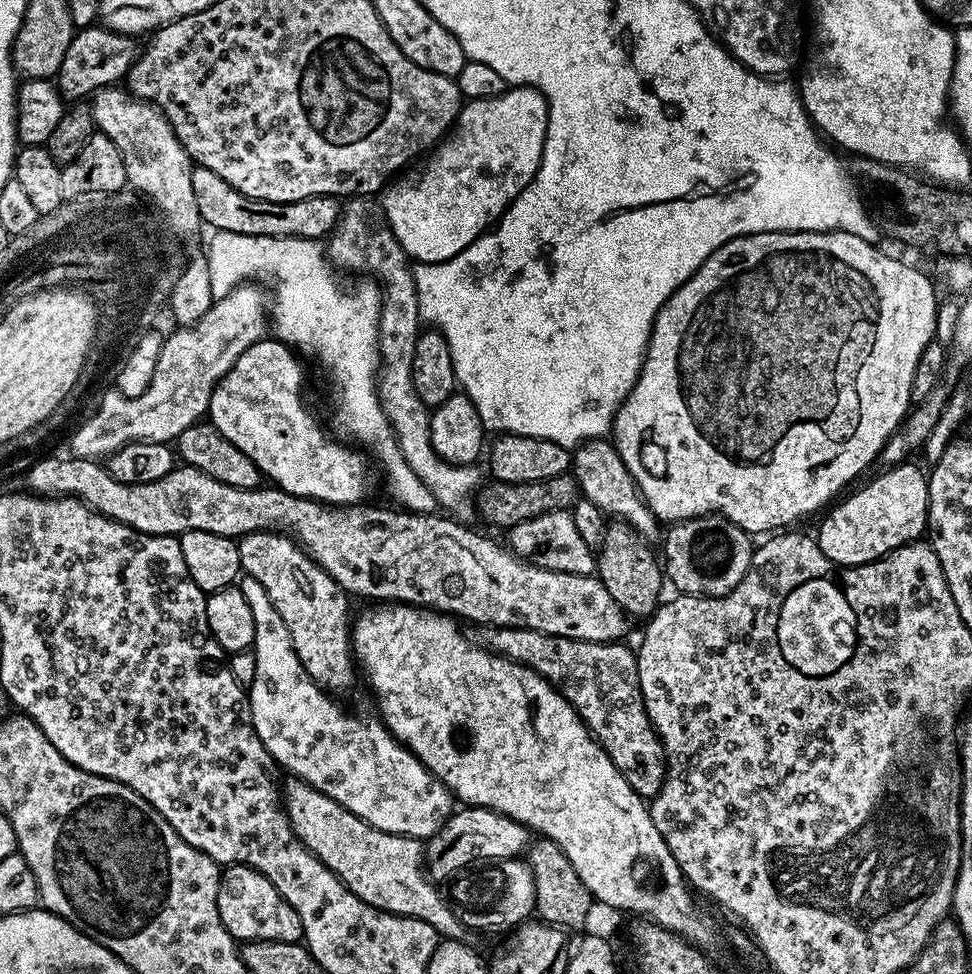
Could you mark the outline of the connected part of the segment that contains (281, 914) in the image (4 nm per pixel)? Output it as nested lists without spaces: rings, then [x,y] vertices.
[[[230,864],[221,871],[216,905],[222,926],[226,926],[237,942],[273,940],[295,944],[303,937],[302,918],[298,918],[298,910],[294,910],[294,906],[278,894],[264,875],[246,864]]]

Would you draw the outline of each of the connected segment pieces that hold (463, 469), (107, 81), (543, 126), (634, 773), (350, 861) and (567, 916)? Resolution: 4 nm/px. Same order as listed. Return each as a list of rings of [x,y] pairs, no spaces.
[[[407,355],[396,356],[392,365],[387,368],[388,365],[378,380],[380,403],[384,406],[386,418],[392,424],[392,431],[396,433],[404,461],[414,470],[414,474],[418,474],[420,481],[428,487],[428,492],[434,494],[437,505],[449,517],[461,522],[471,521],[474,497],[482,484],[479,467],[476,464],[447,464],[442,458],[438,458],[428,437],[429,409],[424,407],[423,402],[412,391],[411,359]]]
[[[103,26],[81,28],[73,31],[70,46],[66,46],[66,58],[62,58],[60,71],[54,80],[60,95],[68,102],[80,102],[102,88],[119,85],[132,69],[138,55],[138,44],[133,37],[115,32]]]
[[[512,86],[501,96],[468,100],[461,107],[447,139],[431,149],[428,165],[425,168],[409,167],[403,175],[393,179],[379,197],[378,203],[386,214],[388,225],[394,230],[394,238],[398,238],[405,254],[421,264],[440,264],[454,258],[483,236],[534,178],[542,158],[547,129],[548,103],[536,88]]]
[[[484,626],[479,629],[478,640],[489,652],[497,652],[527,668],[532,668],[539,676],[544,676],[557,685],[566,699],[576,708],[577,714],[584,719],[586,727],[592,731],[596,741],[604,747],[606,754],[618,766],[622,778],[630,782],[630,786],[640,796],[651,798],[657,796],[664,784],[666,761],[664,759],[664,743],[656,735],[656,728],[644,709],[644,699],[638,678],[636,652],[627,648],[624,642],[609,642],[599,644],[589,640],[571,640],[554,634],[542,634],[538,630],[525,628],[494,628]]]
[[[304,780],[289,781],[283,785],[282,799],[294,834],[354,895],[383,912],[430,922],[441,937],[465,939],[461,917],[448,909],[426,875],[426,852],[417,837],[378,830]]]
[[[536,838],[526,849],[526,863],[534,878],[535,915],[543,923],[554,924],[561,930],[582,927],[592,912],[594,897],[590,890],[586,890],[582,878],[578,878],[578,870],[570,866],[570,858],[566,858],[566,854],[553,840]]]

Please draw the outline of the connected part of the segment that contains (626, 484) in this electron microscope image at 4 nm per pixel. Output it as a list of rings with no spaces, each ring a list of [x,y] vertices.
[[[611,439],[586,440],[582,444],[577,444],[570,456],[570,471],[578,482],[583,499],[594,502],[594,506],[601,508],[605,514],[611,514],[617,520],[626,521],[645,540],[656,542],[661,539],[661,521],[657,520],[648,503],[644,501],[643,494],[638,490],[630,470],[626,470]]]

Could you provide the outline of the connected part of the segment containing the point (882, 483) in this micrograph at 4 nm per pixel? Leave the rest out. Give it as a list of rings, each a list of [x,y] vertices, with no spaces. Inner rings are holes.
[[[905,462],[885,467],[883,471],[881,476],[874,477],[857,492],[849,491],[843,497],[845,500],[821,522],[820,533],[815,533],[814,539],[820,545],[822,554],[826,554],[826,558],[833,560],[837,566],[868,564],[895,548],[919,541],[925,535],[928,527],[928,476],[925,469],[923,472],[922,469],[915,468],[912,462]]]

